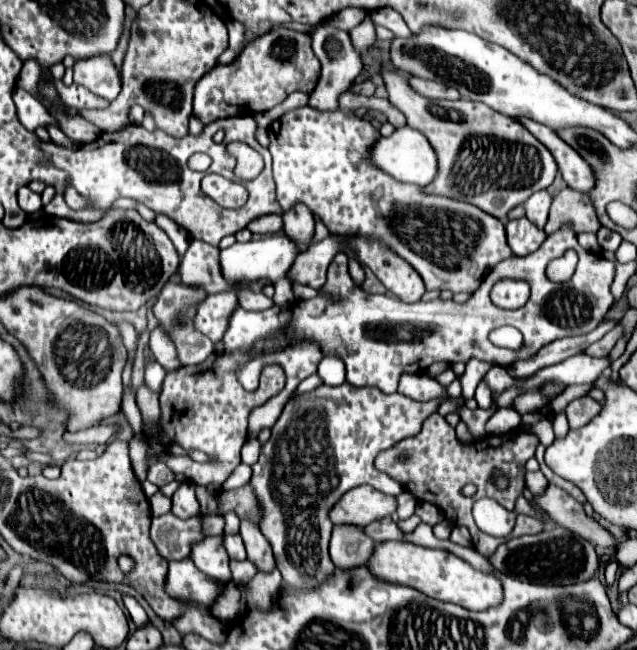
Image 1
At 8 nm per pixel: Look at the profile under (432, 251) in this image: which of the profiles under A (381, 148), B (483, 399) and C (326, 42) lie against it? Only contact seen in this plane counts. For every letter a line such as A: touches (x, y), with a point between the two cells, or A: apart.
A: touches (385, 172)
B: apart
C: touches (321, 110)

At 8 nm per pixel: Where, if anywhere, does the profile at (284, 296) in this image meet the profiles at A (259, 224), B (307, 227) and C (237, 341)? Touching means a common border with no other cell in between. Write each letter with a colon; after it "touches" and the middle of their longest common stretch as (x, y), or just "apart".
A: touches (268, 233)
B: touches (293, 241)
C: touches (282, 306)

